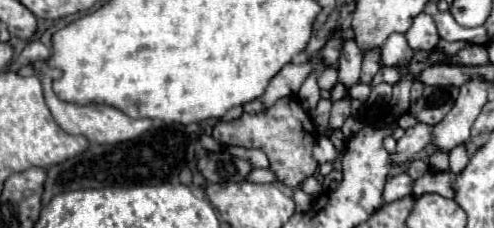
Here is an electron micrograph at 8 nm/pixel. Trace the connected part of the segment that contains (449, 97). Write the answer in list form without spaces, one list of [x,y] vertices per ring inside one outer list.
[[[426,86],[424,94],[410,106],[410,114],[416,116],[418,122],[434,126],[450,112],[458,92],[458,86]]]

